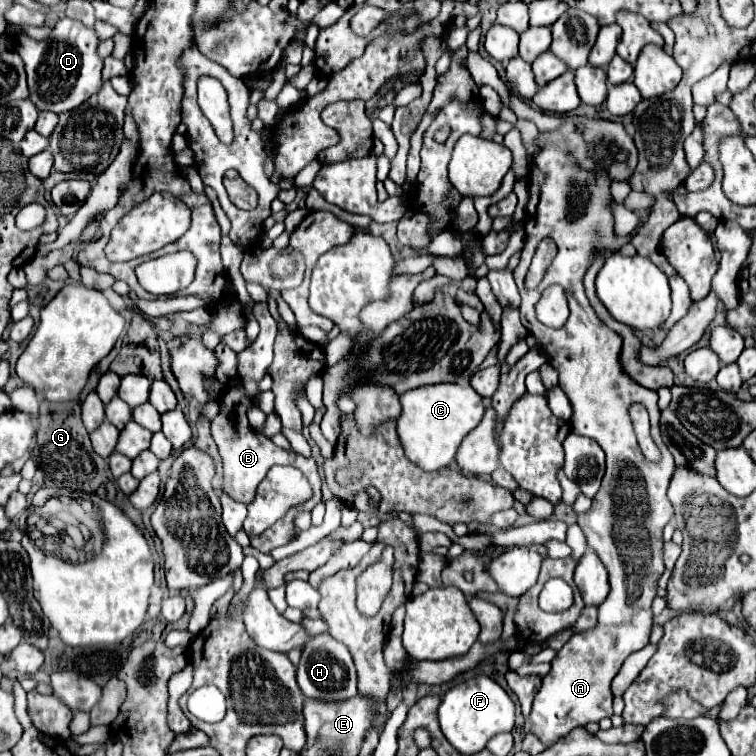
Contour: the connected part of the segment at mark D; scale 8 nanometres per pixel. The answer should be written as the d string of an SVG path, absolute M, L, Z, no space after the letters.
M61 19L49 39L35 41L27 35L17 37L17 53L25 61L29 99L39 111L67 113L85 103L93 93L101 89L101 69L103 61L97 57L97 33L85 27L81 21Z

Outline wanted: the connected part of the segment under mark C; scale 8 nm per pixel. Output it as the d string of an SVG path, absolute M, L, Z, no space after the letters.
M441 383L417 387L401 395L401 415L397 417L397 435L405 457L425 471L437 471L453 463L463 437L485 415L483 397L471 385Z

